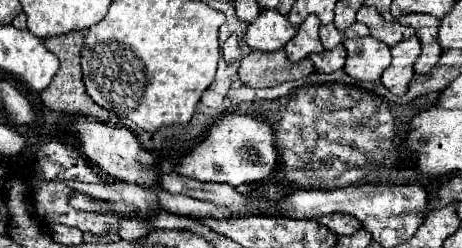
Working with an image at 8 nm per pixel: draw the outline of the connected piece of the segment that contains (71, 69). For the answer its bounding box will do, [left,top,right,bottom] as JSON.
[40,30,108,122]

